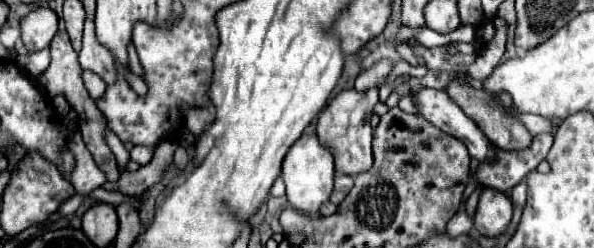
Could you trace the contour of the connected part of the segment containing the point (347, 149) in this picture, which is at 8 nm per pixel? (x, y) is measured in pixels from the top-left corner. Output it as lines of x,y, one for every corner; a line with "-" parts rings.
372,87
366,93
358,91
342,91
338,93
328,107
320,113
318,119
318,141
326,147
336,161
336,171
356,177
372,167
372,127
370,117
374,113
374,105
379,102
379,88

